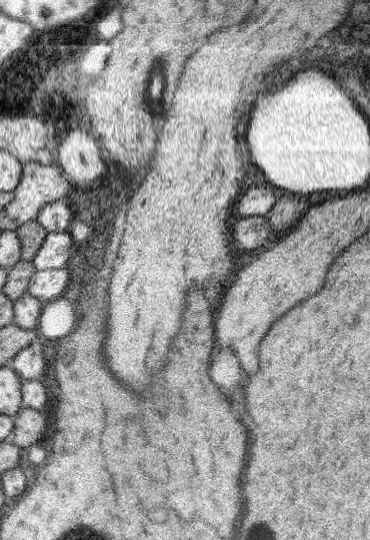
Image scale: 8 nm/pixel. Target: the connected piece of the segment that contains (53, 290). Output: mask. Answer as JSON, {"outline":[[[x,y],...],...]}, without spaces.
{"outline":[[[69,267],[35,271],[30,278],[27,292],[39,299],[40,305],[44,307],[48,302],[58,299],[66,285],[72,283],[70,271]]]}

